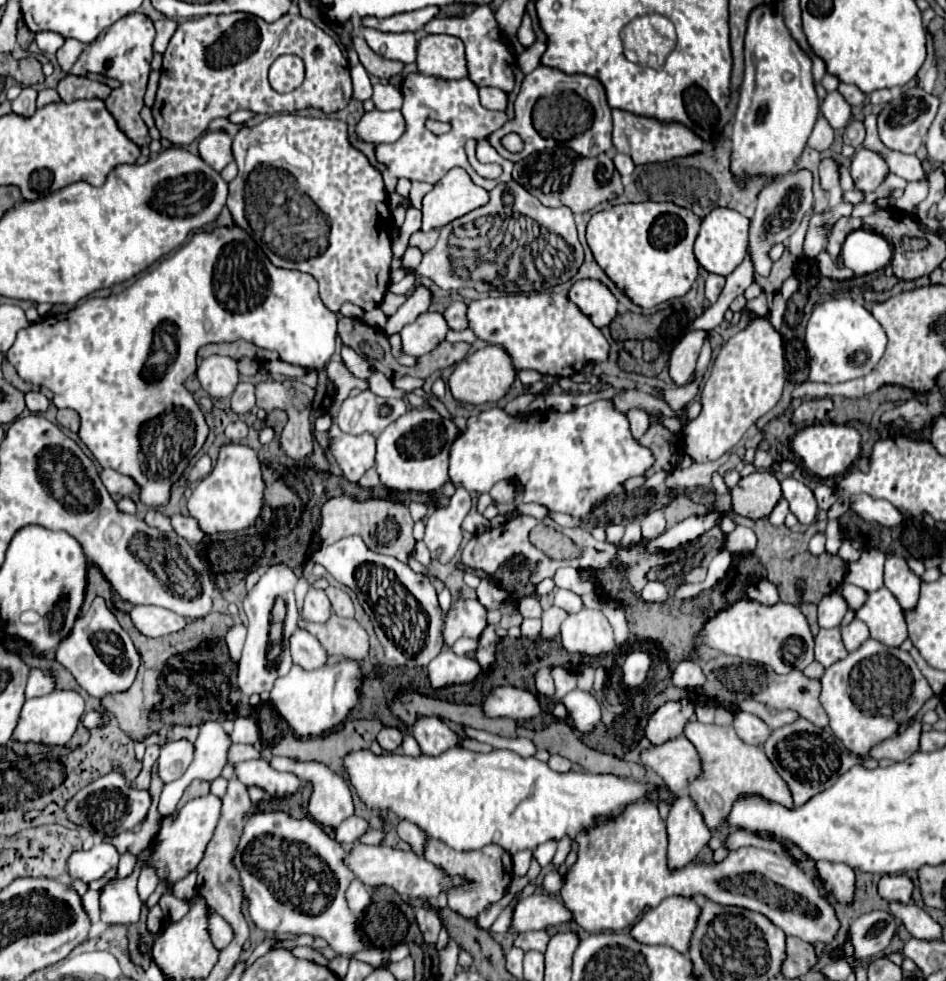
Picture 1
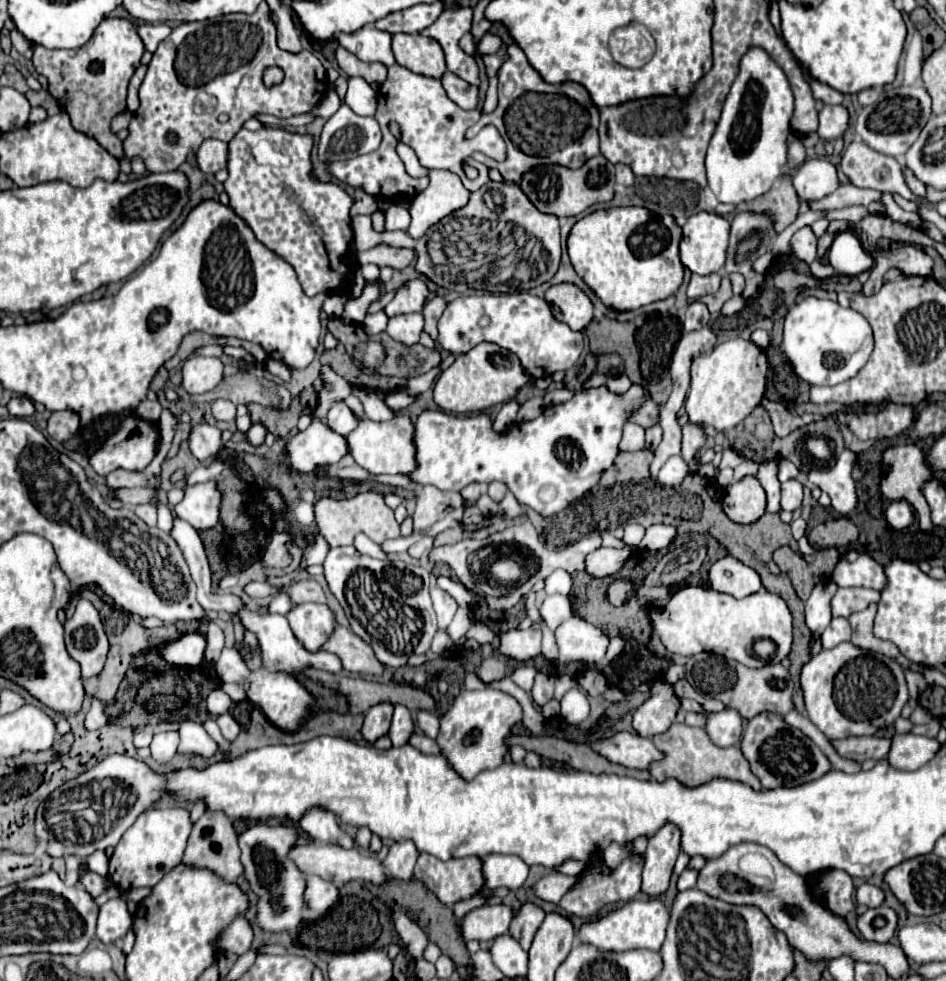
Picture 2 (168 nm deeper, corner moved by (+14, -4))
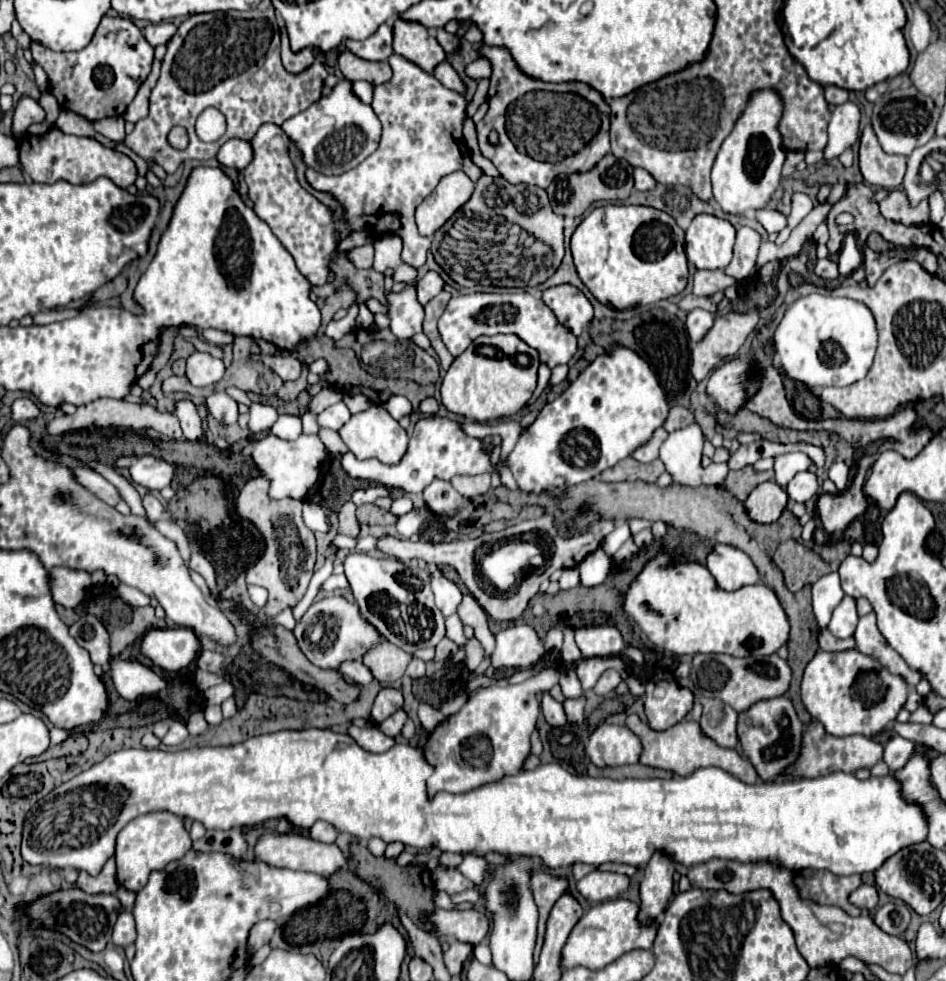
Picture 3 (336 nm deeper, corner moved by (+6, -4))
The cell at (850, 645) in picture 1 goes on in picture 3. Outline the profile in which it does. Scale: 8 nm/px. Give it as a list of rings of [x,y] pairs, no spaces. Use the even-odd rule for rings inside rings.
[[[845,595],[843,601],[839,603],[839,607],[833,611],[833,617],[831,617],[827,629],[839,639],[847,639],[855,633],[857,621],[859,621],[859,615],[855,609],[855,599]]]

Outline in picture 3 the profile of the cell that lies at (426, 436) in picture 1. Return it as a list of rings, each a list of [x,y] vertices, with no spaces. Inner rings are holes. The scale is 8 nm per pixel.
[[[369,405],[365,411],[351,415],[351,419],[339,429],[339,435],[357,459],[377,457],[379,461],[383,461],[387,465],[401,461],[401,457],[405,455],[405,449],[407,449],[407,441],[409,441],[405,429],[387,413],[387,409],[383,405]]]

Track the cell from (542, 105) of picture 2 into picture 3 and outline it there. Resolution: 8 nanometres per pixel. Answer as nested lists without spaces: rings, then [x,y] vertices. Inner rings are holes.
[[[479,47],[479,57],[491,63],[489,109],[477,123],[481,153],[493,161],[501,177],[509,183],[529,183],[547,189],[557,175],[585,173],[593,169],[609,151],[609,105],[593,87],[581,81],[543,83],[525,77],[505,47]],[[497,131],[499,143],[489,143],[489,133]]]

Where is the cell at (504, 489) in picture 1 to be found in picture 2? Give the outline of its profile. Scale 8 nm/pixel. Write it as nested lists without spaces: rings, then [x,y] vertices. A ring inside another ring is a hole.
[[[473,483],[461,491],[461,497],[465,499],[465,503],[475,503],[485,493],[487,493],[487,483]]]

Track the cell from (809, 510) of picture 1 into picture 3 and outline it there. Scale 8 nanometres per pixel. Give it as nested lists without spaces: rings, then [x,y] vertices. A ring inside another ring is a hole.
[[[801,471],[797,473],[789,485],[787,485],[787,495],[791,501],[797,503],[807,503],[815,493],[817,493],[819,485],[817,485],[817,477],[811,471]]]

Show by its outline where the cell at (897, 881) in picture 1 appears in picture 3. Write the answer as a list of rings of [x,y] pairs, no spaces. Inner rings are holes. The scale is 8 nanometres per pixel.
[[[861,885],[861,887],[857,887],[857,889],[849,895],[849,901],[851,901],[853,905],[857,905],[859,909],[871,911],[871,909],[877,905],[877,901],[879,901],[877,889],[875,889],[875,887],[869,887],[869,885]]]

